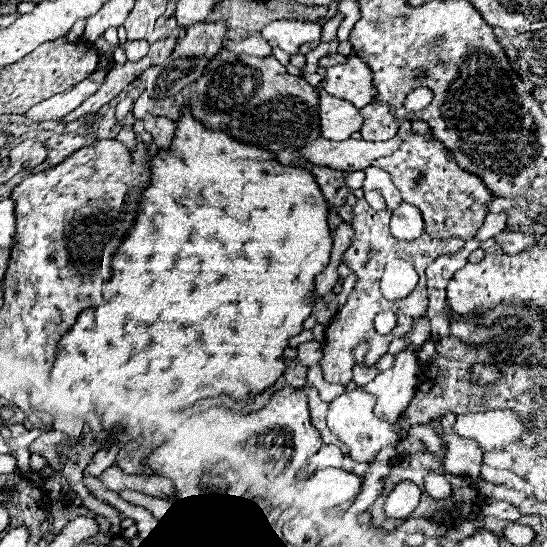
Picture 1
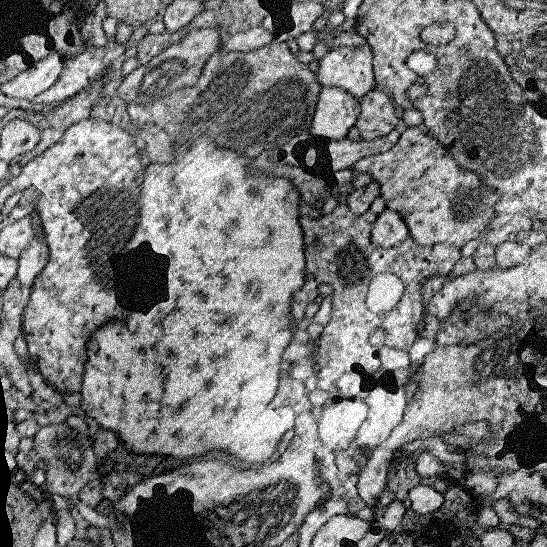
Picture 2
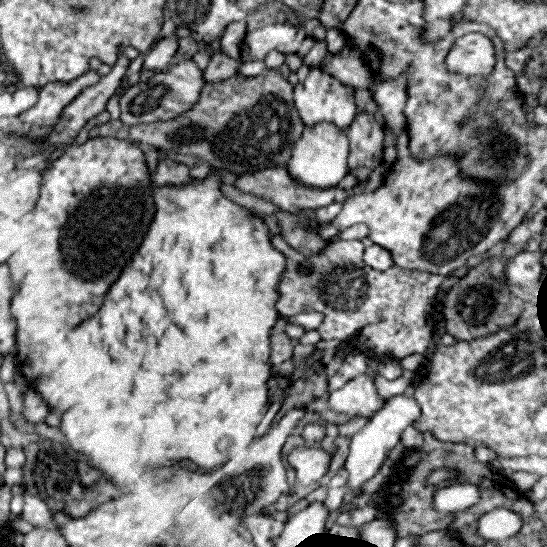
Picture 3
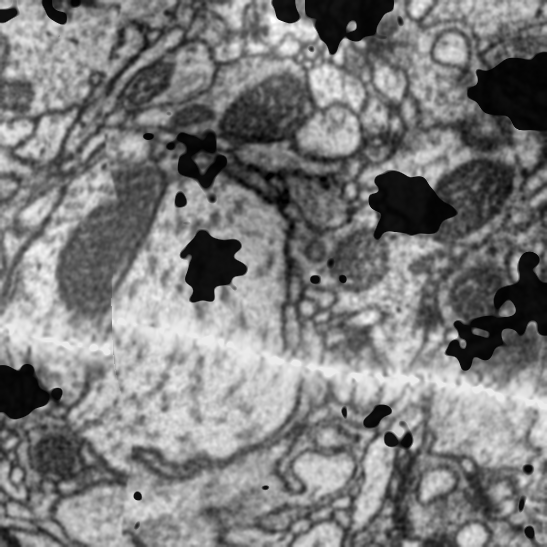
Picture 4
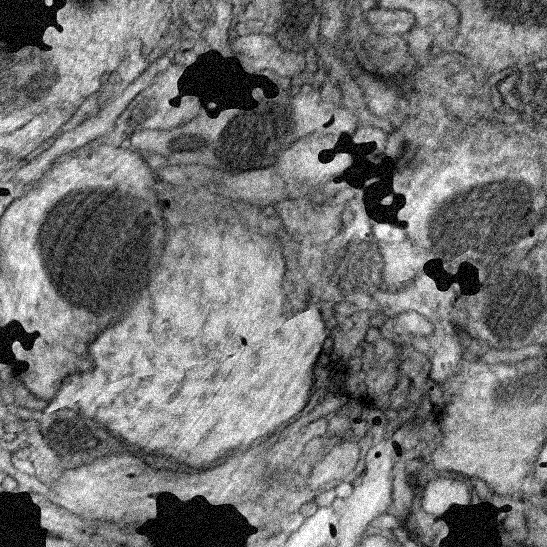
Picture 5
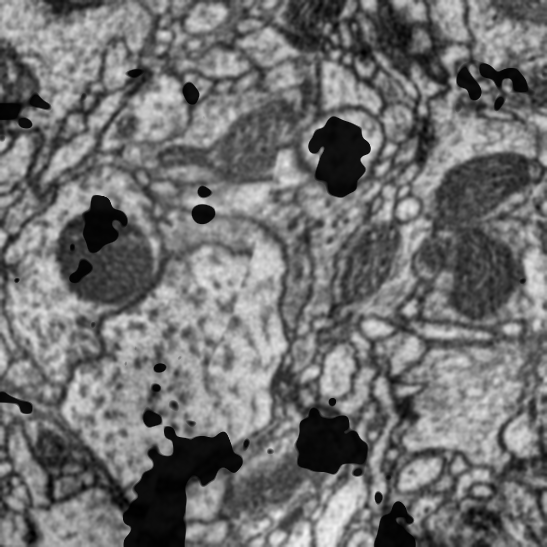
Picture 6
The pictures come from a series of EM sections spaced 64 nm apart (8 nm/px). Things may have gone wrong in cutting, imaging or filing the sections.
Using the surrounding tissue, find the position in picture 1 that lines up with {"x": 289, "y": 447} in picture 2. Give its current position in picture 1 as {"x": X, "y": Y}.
{"x": 278, "y": 401}

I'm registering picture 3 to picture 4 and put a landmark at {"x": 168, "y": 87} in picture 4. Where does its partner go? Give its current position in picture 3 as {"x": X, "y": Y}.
{"x": 157, "y": 106}

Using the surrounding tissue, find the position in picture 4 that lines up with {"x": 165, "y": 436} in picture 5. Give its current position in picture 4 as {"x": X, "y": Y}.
{"x": 142, "y": 437}

